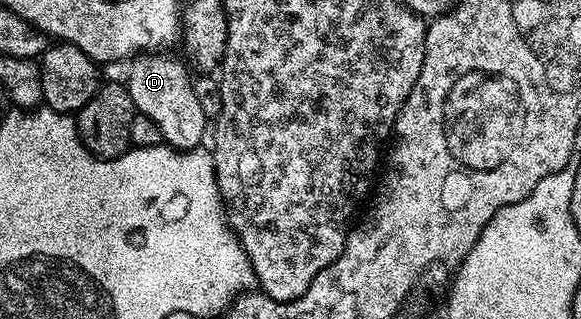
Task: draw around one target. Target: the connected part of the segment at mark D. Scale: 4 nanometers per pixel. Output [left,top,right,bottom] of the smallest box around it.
[124,51,208,151]

